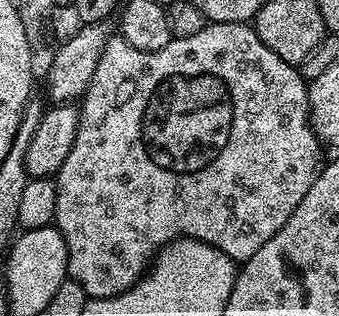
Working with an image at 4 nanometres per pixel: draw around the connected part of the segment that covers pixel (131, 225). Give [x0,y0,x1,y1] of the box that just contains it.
[55,22,323,300]

